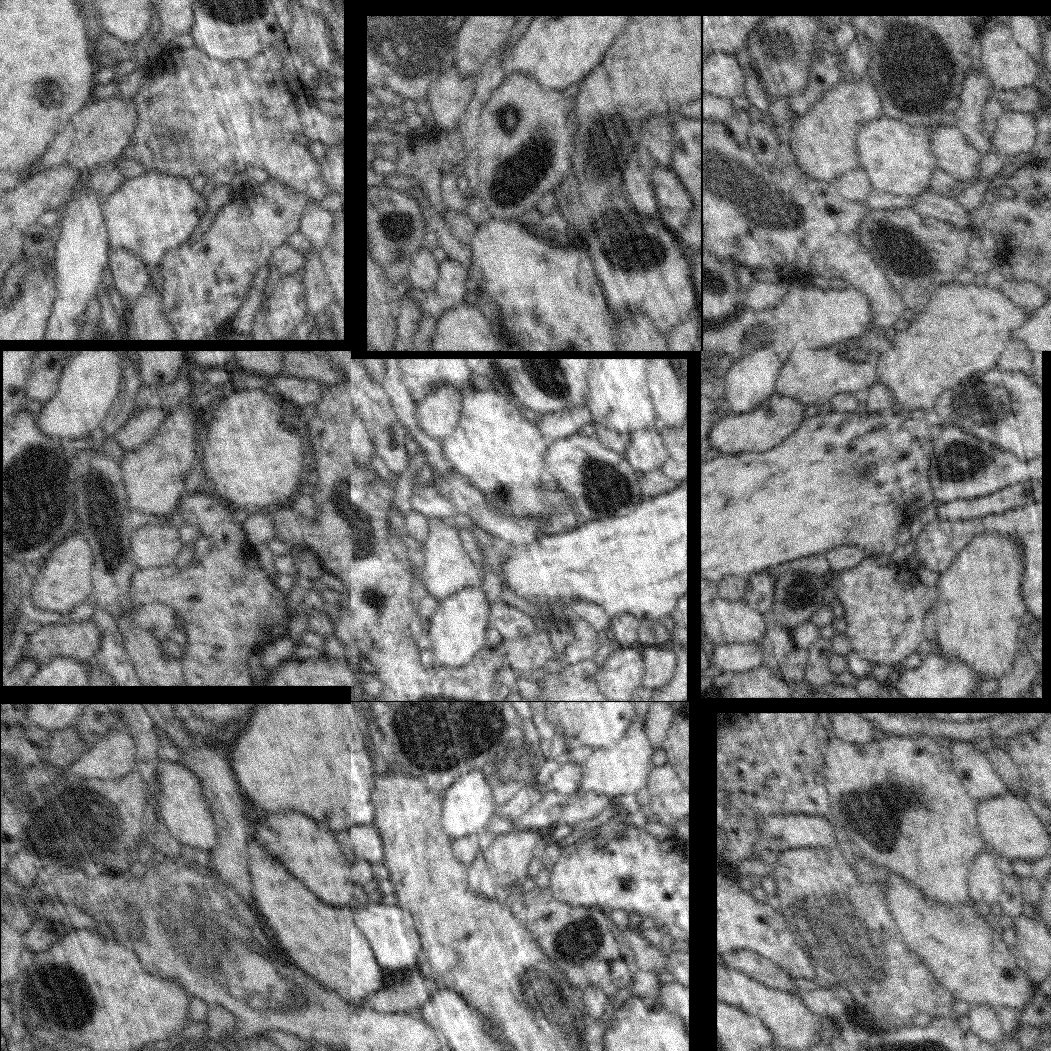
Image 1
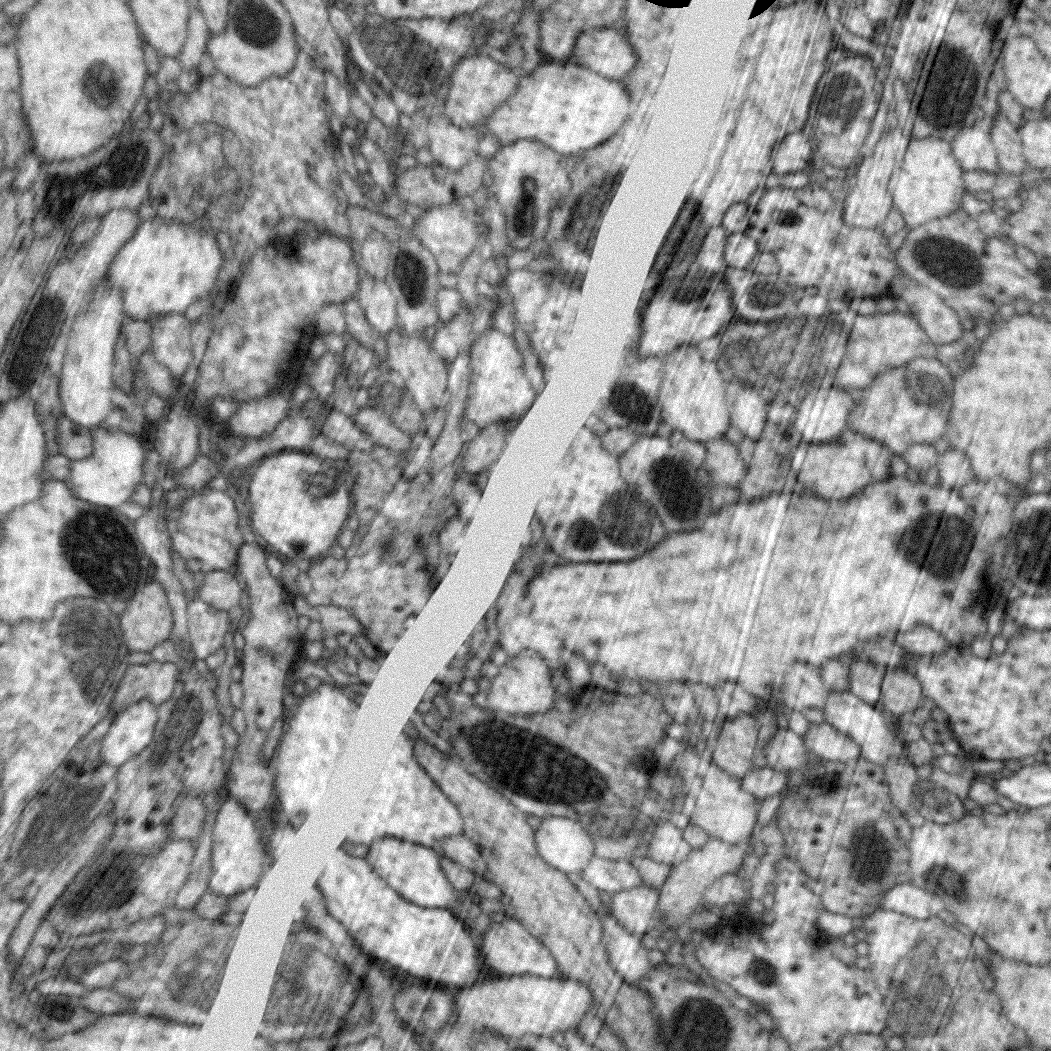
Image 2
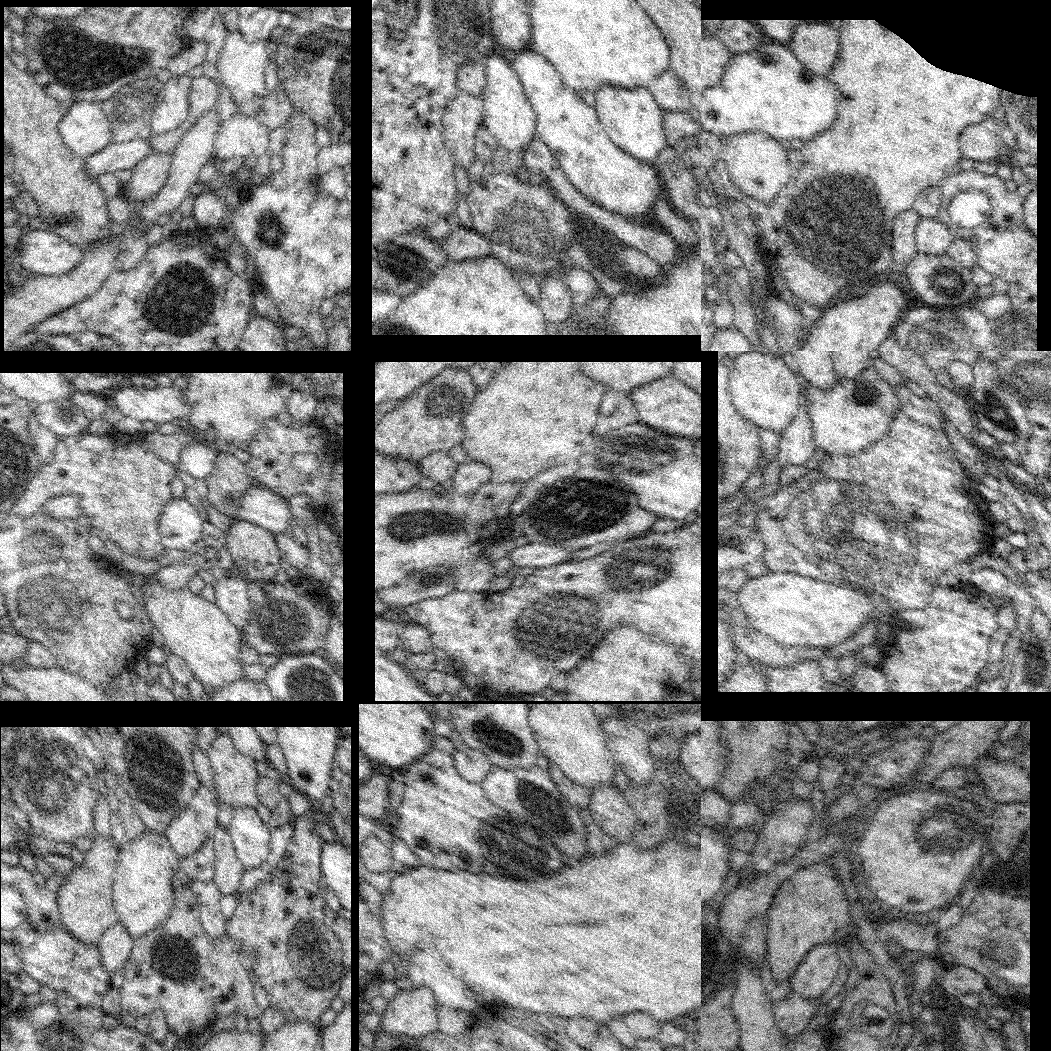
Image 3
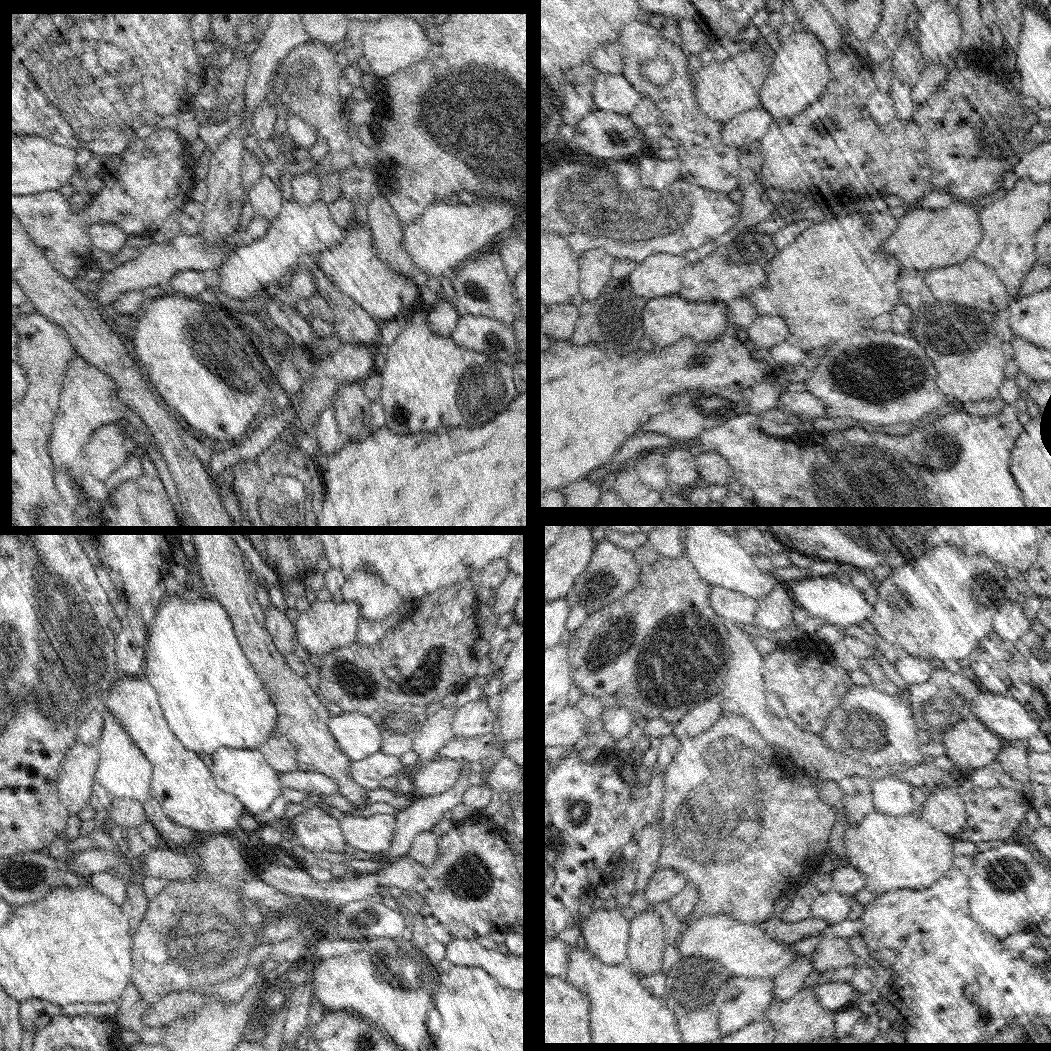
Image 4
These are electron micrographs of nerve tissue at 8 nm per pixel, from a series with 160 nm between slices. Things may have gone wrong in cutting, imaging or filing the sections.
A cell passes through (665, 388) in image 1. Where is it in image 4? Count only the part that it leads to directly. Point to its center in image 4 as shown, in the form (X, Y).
(595, 264)

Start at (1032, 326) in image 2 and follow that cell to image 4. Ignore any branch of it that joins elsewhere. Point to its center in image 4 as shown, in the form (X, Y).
(827, 280)

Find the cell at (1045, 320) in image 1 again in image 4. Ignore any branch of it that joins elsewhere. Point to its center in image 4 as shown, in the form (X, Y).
(927, 240)

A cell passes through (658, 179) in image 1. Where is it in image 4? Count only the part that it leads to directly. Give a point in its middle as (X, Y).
(615, 96)

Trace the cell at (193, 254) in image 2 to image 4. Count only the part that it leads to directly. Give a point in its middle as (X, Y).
(24, 165)

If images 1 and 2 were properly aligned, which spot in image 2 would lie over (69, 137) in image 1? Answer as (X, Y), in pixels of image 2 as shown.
(118, 150)

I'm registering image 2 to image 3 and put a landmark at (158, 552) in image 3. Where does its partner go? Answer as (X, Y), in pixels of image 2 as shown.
(1039, 952)

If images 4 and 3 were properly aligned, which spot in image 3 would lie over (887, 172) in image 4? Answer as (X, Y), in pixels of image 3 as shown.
(227, 1005)

